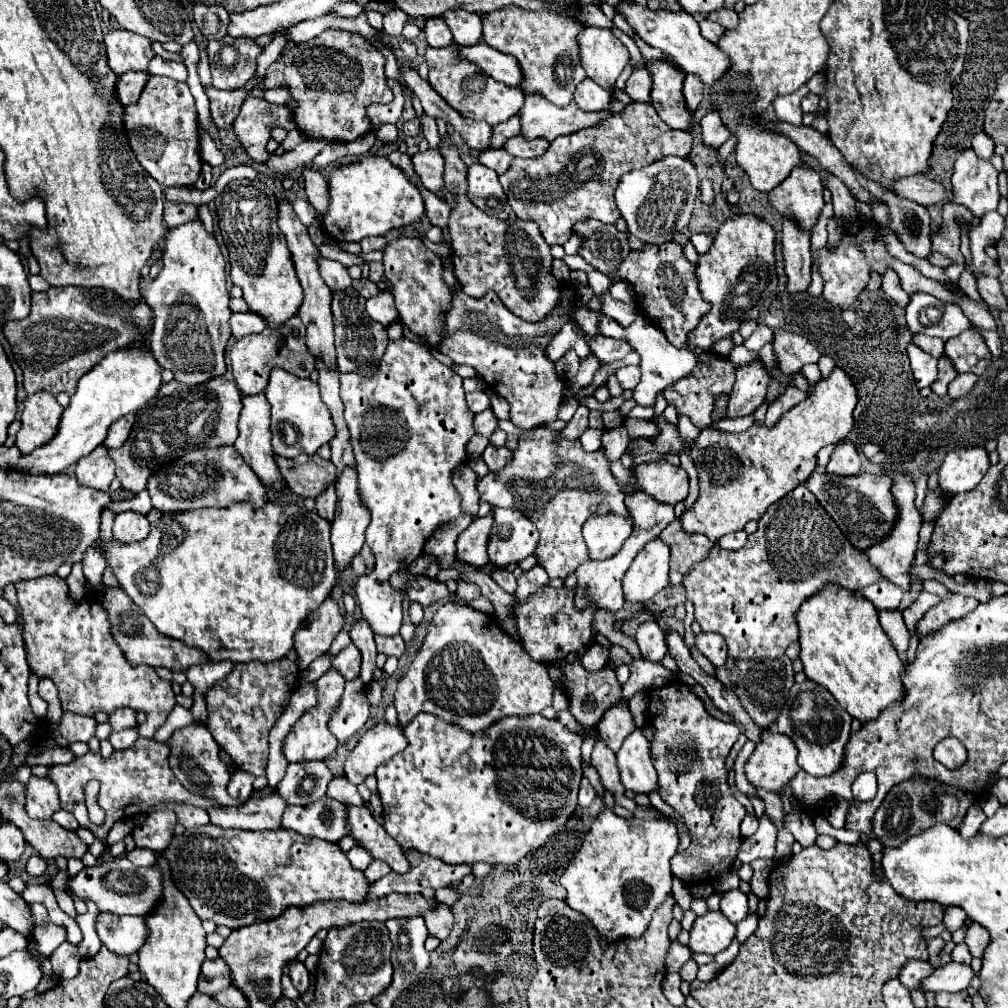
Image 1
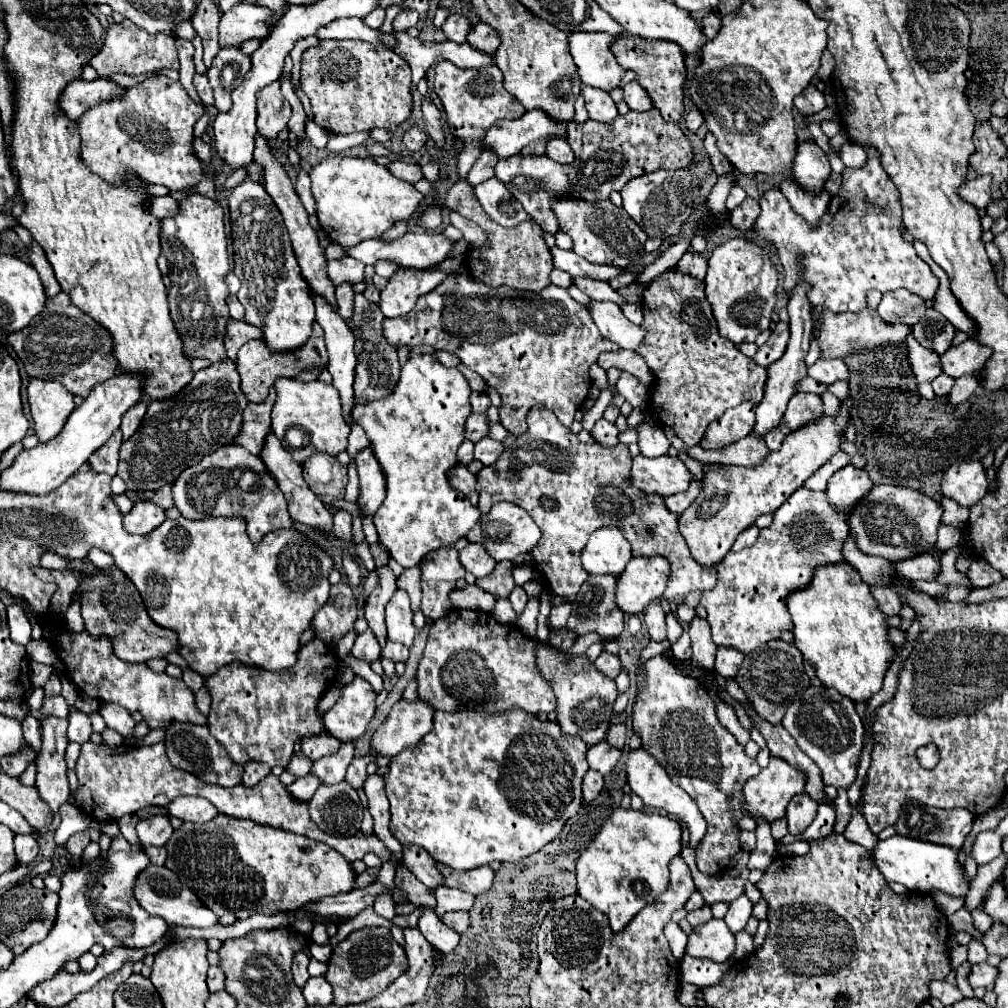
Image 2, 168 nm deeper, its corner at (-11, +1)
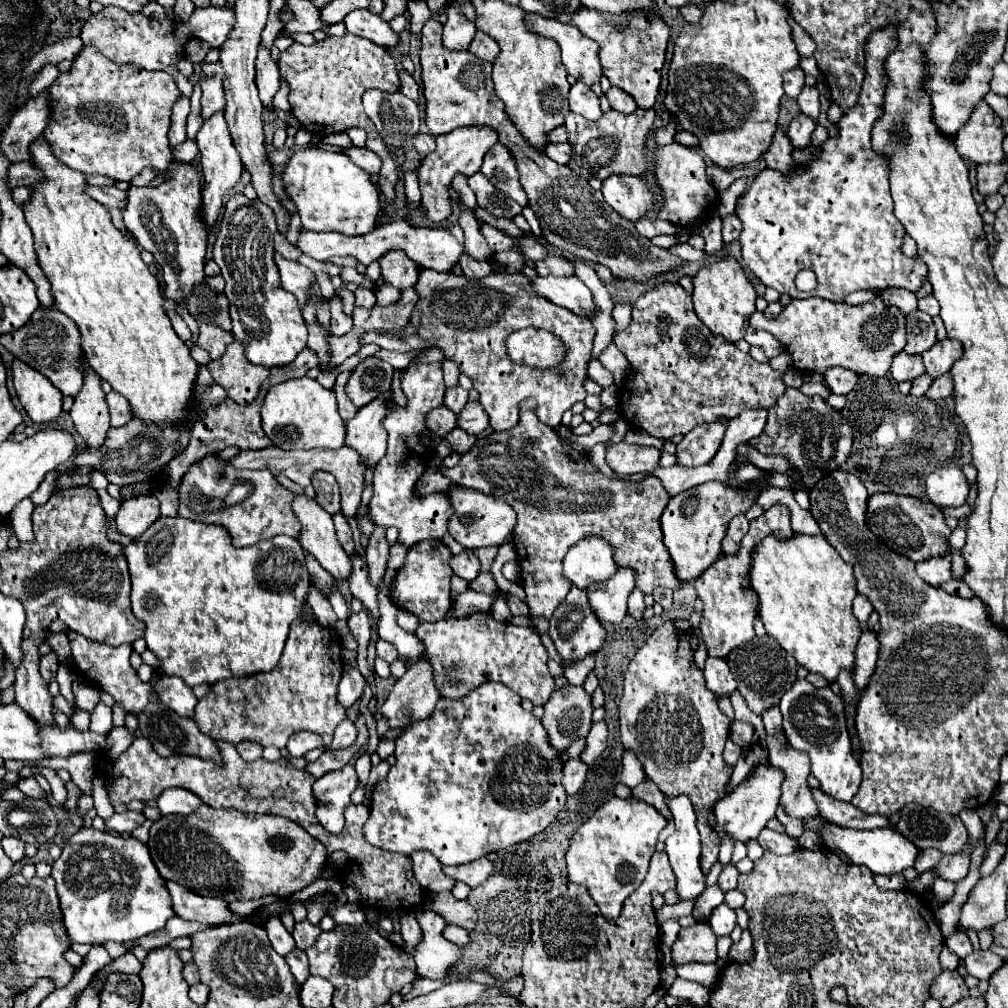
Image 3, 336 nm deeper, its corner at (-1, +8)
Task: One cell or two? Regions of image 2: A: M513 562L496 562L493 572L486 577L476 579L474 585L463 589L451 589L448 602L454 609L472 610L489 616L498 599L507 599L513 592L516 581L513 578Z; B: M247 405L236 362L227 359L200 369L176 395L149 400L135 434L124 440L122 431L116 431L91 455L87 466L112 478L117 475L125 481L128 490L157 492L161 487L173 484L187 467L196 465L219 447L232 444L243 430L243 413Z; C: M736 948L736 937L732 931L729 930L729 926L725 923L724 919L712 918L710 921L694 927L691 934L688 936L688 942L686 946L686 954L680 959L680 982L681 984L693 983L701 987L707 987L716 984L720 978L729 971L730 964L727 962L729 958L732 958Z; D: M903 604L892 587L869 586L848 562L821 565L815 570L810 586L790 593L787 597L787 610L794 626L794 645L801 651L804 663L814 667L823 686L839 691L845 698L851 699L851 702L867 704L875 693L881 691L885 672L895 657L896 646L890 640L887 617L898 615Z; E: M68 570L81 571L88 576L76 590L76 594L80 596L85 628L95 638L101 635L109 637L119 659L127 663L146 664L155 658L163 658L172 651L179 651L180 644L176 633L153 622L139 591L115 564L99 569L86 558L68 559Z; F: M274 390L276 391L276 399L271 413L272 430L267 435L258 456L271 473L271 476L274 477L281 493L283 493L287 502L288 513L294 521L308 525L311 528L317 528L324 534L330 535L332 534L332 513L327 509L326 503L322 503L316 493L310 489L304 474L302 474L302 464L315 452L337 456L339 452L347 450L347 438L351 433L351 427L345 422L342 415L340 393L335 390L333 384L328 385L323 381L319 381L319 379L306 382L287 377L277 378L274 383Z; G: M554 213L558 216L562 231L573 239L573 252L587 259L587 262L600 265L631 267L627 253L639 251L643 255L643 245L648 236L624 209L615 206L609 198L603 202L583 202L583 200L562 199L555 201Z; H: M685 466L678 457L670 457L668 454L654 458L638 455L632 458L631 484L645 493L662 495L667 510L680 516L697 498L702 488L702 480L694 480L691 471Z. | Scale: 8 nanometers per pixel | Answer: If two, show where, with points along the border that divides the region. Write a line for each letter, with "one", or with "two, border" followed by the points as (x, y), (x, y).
A: two, border (474, 585), (492, 594), (497, 599)
B: two, border (124, 440), (118, 450), (117, 474)
C: two, border (685, 954), (706, 957), (726, 962)
D: two, border (870, 586), (870, 592), (877, 606), (888, 615)
E: one
F: two, border (272, 430), (284, 449), (296, 462), (301, 464)
G: one
H: two, border (694, 480), (682, 492), (663, 497)

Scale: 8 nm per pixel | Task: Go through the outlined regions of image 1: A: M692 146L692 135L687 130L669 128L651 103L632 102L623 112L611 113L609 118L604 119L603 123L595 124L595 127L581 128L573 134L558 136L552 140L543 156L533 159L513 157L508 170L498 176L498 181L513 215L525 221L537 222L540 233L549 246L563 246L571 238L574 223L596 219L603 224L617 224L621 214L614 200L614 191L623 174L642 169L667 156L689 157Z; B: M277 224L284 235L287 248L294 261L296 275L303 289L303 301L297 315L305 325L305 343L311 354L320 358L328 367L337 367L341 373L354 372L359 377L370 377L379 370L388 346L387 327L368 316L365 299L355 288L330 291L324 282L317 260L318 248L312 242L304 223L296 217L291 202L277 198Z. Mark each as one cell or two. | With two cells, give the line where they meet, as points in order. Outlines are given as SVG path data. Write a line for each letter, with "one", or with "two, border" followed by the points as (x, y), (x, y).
A: one
B: two, border (333, 293), (330, 309), (332, 313), (336, 365)

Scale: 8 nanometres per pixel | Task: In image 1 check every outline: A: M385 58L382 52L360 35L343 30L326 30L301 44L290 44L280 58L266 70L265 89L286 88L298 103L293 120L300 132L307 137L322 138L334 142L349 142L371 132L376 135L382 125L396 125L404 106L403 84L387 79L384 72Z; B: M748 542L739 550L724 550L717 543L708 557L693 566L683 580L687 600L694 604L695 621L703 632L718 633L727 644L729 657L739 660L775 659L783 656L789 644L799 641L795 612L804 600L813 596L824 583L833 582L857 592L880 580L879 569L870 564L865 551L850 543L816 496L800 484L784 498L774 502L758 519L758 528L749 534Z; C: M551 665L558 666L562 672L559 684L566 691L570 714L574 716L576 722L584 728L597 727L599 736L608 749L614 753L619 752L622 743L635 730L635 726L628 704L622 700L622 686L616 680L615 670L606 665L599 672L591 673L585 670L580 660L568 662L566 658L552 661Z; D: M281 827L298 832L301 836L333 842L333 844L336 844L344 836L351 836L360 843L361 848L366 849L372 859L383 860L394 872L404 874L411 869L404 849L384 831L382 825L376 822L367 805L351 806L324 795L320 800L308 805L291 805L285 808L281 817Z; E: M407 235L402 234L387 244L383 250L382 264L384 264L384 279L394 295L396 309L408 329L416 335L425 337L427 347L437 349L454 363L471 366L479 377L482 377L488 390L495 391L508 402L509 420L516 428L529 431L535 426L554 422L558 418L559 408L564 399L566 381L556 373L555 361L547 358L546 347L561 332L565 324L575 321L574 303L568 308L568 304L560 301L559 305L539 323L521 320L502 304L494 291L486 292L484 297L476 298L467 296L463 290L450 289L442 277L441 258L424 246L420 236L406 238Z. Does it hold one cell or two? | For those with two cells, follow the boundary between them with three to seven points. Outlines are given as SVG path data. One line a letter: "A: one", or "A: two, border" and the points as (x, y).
A: two, border (387, 79), (386, 82), (393, 98), (385, 103), (372, 103), (366, 109), (371, 131)
B: one
C: two, border (621, 700), (615, 702), (603, 714), (597, 722), (597, 726)
D: two, border (348, 805), (348, 820), (349, 835)
E: two, border (453, 290), (451, 301), (442, 314), (444, 326), (442, 328), (442, 338), (437, 348)

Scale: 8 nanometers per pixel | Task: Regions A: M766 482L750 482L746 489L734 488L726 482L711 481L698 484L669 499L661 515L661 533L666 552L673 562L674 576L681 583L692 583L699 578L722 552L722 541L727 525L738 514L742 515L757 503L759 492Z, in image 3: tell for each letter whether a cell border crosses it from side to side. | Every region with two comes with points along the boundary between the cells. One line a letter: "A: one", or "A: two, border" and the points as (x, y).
A: one

